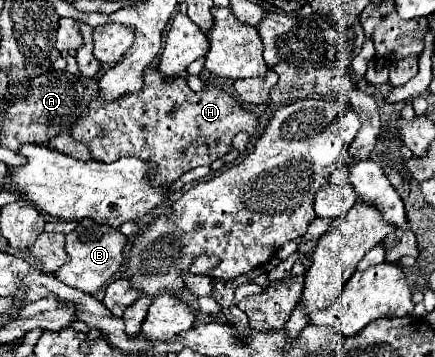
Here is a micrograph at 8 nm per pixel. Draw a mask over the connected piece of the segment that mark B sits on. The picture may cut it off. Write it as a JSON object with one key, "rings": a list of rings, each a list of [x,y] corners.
{"rings":[[[82,219],[78,227],[66,235],[66,253],[70,255],[70,261],[56,271],[56,277],[74,289],[80,289],[84,293],[96,293],[120,269],[126,243],[128,237],[122,235],[120,229],[98,225],[92,219]]]}

